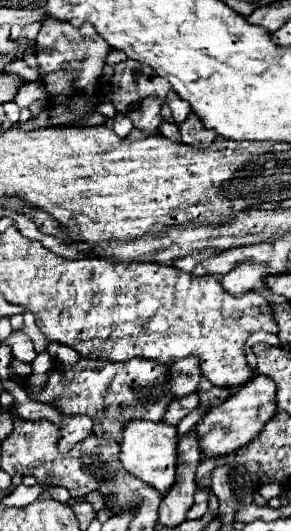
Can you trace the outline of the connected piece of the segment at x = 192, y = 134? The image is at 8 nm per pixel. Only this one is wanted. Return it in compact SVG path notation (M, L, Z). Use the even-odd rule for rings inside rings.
M191 114L181 126L179 126L179 132L181 132L181 138L185 144L189 146L197 146L197 148L209 148L211 142L217 138L217 134L213 130L207 130L203 128L201 120Z

